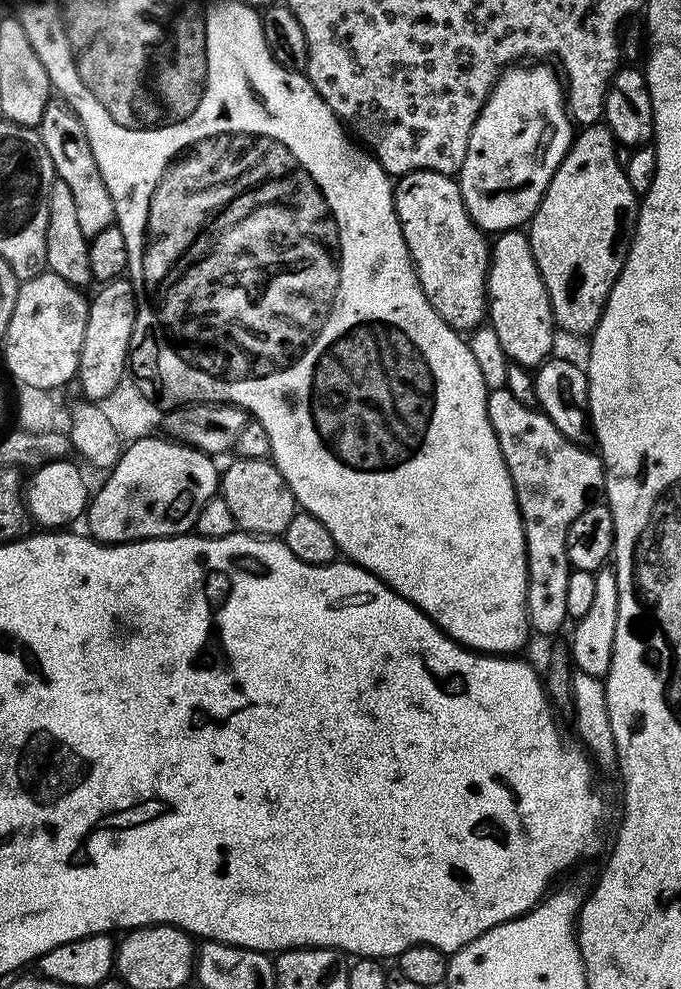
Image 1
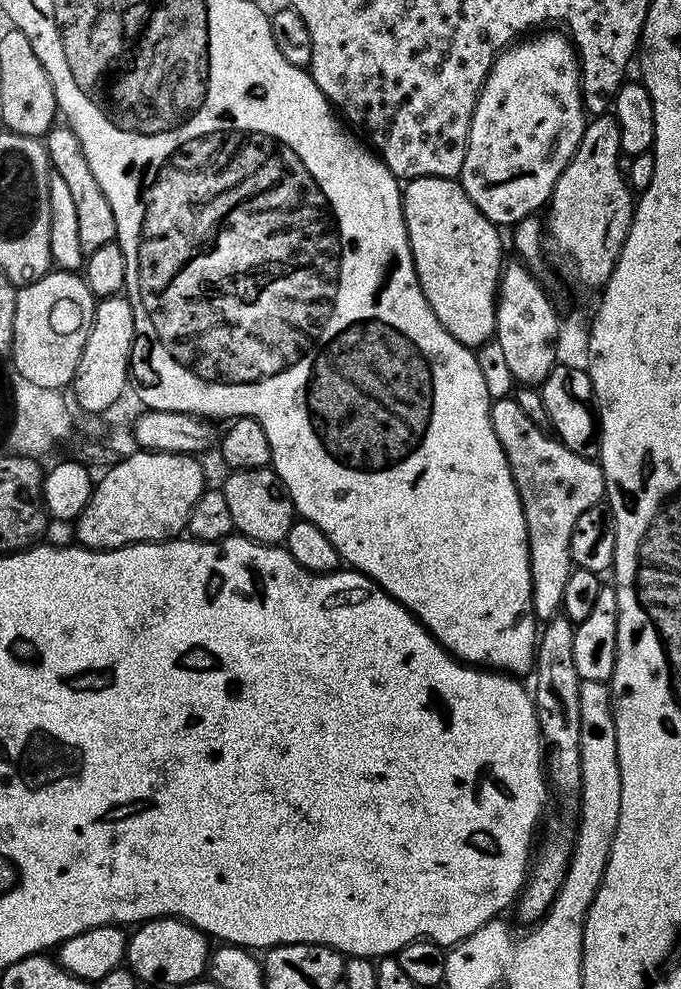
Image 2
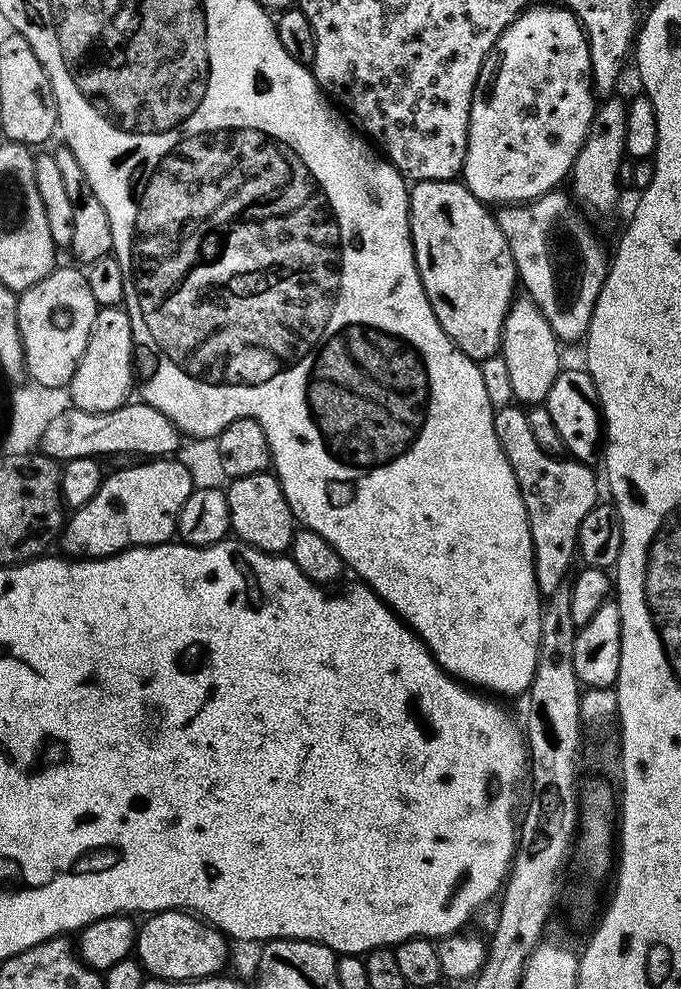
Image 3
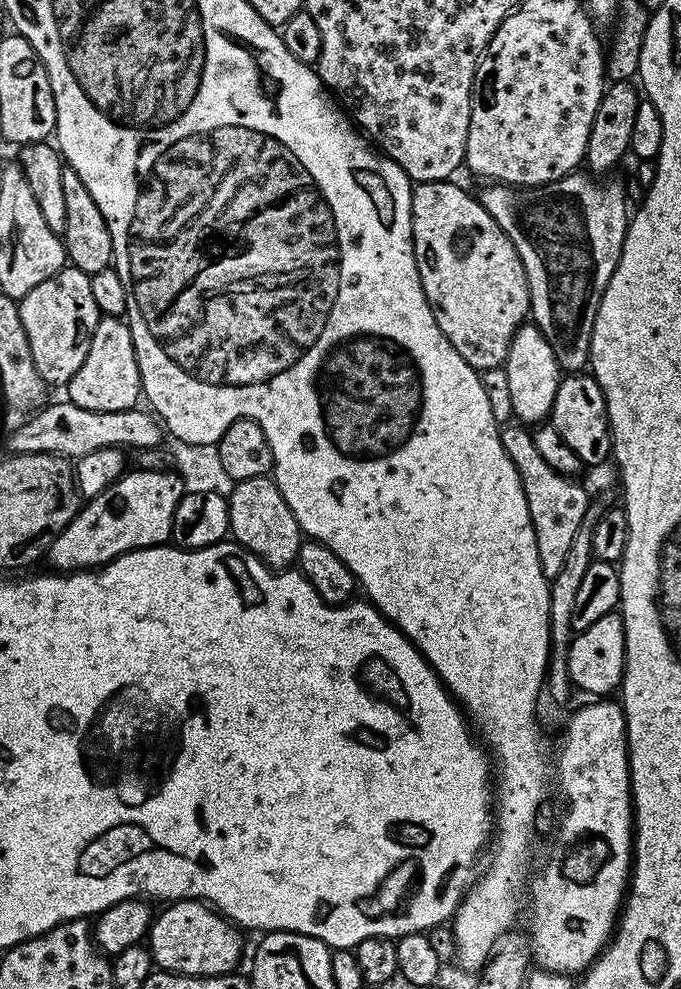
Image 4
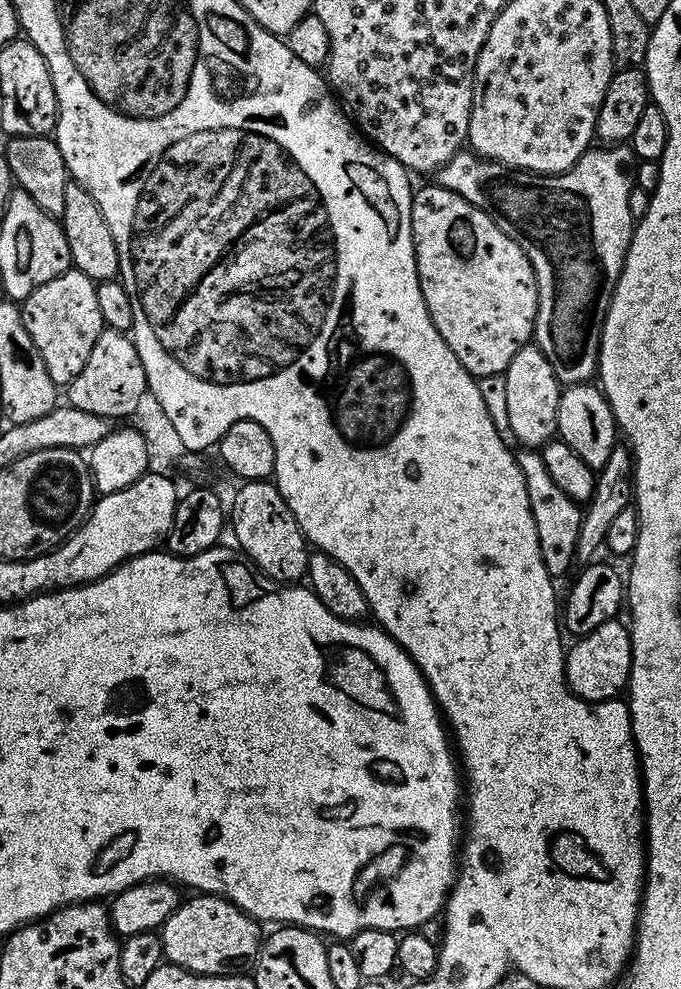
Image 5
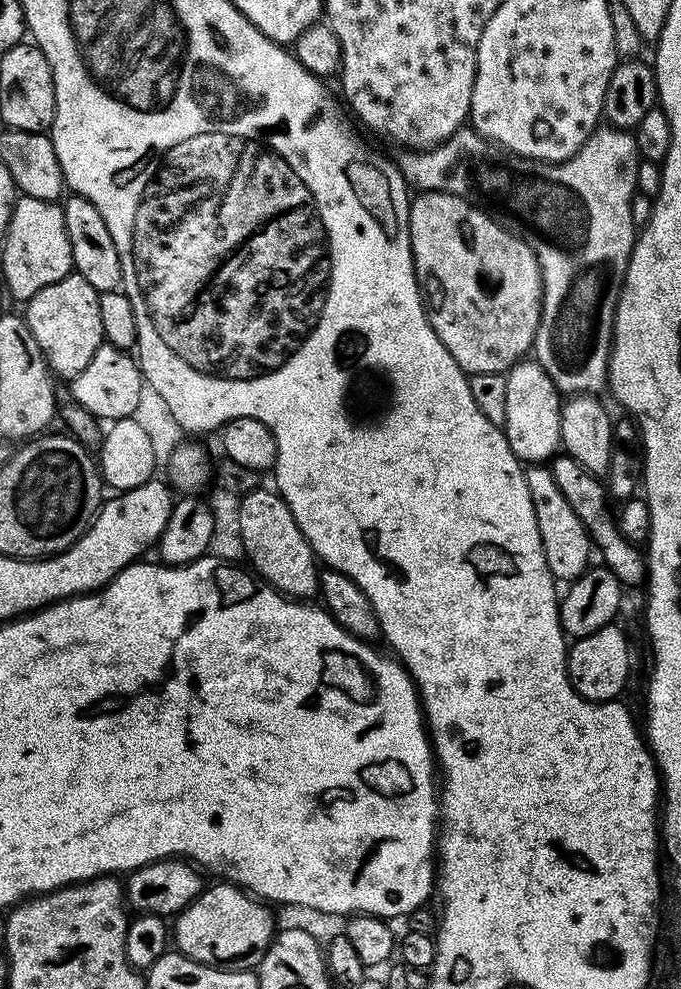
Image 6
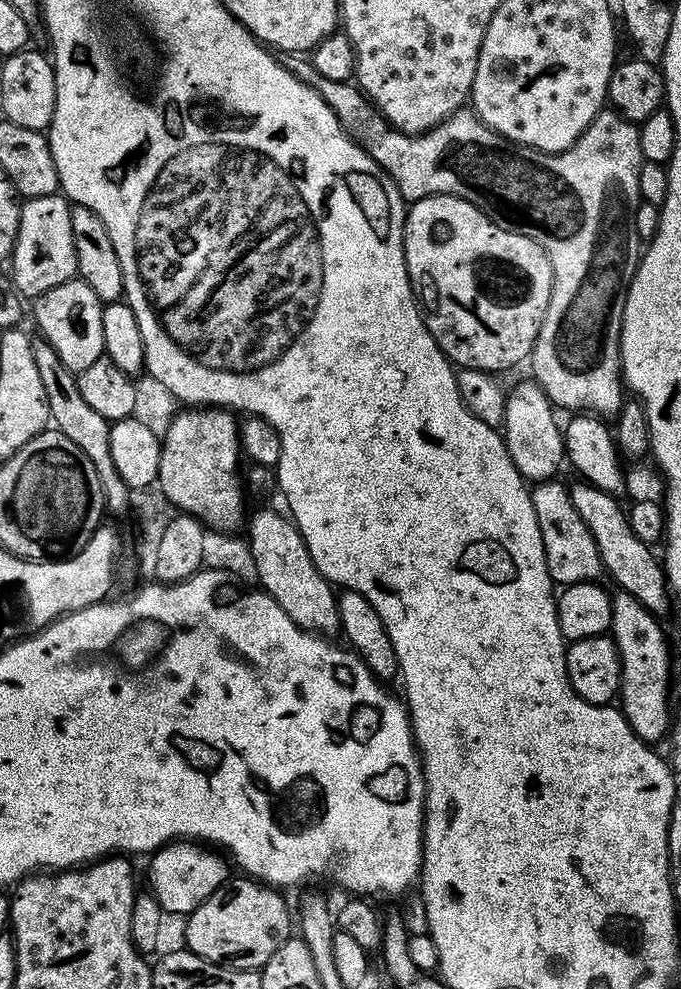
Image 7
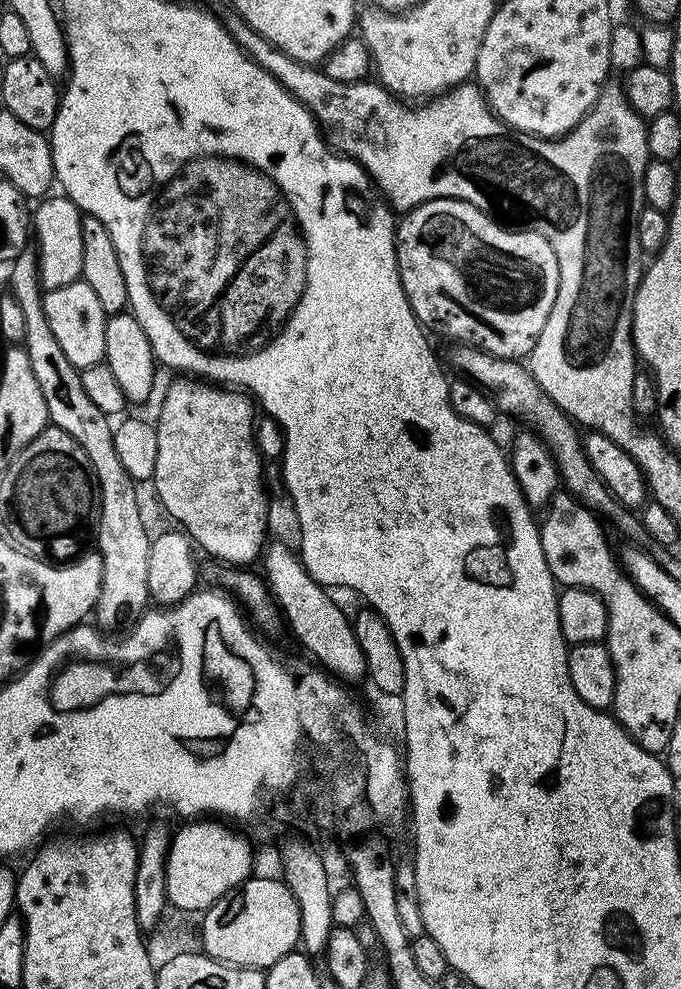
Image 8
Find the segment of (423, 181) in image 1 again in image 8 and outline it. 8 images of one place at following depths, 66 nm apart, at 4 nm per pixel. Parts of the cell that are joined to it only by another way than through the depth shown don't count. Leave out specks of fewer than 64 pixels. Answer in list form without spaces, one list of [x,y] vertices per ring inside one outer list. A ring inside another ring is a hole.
[[[431,200],[403,213],[396,225],[396,261],[400,271],[402,290],[425,329],[433,333],[436,331],[438,335],[452,340],[448,342],[480,348],[481,351],[488,352],[491,356],[500,356],[503,360],[520,360],[531,353],[538,342],[538,334],[542,334],[542,326],[546,326],[546,318],[550,318],[550,306],[554,306],[554,298],[558,298],[558,258],[548,239],[540,232],[513,230],[497,222],[488,213],[470,206],[470,202],[465,200]]]

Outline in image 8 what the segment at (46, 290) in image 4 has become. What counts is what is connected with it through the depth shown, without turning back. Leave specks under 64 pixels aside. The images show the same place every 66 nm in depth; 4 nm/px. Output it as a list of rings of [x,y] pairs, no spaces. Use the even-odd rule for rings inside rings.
[[[83,278],[70,282],[70,286],[49,288],[43,293],[46,322],[50,322],[50,330],[54,330],[54,338],[58,338],[58,346],[81,370],[101,363],[106,350],[106,322],[108,316],[102,310],[94,290]]]

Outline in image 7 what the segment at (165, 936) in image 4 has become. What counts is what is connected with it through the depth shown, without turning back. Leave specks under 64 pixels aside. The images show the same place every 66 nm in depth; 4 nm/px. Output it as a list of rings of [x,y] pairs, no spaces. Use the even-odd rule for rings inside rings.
[[[229,878],[225,880],[210,898],[206,898],[193,912],[187,913],[188,925],[184,928],[184,940],[187,951],[208,960],[212,964],[220,964],[223,968],[237,970],[260,970],[270,962],[274,950],[282,946],[289,939],[294,928],[294,916],[288,913],[288,904],[283,900],[281,893],[271,886],[265,886],[258,880],[251,878]]]

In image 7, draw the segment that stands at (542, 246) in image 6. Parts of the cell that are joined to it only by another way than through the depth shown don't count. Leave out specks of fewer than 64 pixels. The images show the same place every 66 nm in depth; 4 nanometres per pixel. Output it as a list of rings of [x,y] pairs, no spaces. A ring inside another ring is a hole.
[[[300,54],[285,55],[282,63],[286,70],[309,84],[328,103],[357,146],[364,148],[366,154],[386,170],[405,201],[427,196],[457,196],[485,212],[495,224],[502,226],[502,230],[533,237],[544,247],[552,267],[552,289],[546,318],[542,318],[536,345],[532,348],[531,375],[557,409],[576,408],[572,410],[599,414],[604,418],[615,417],[626,396],[620,371],[622,310],[642,255],[642,241],[636,232],[636,208],[642,202],[638,174],[646,161],[642,146],[638,146],[639,127],[615,110],[602,110],[566,150],[539,152],[537,148],[512,143],[482,123],[479,116],[461,110],[446,117],[429,132],[408,136],[392,127],[355,83],[347,80],[330,82],[330,78],[322,78],[322,74],[314,70],[311,59]]]

